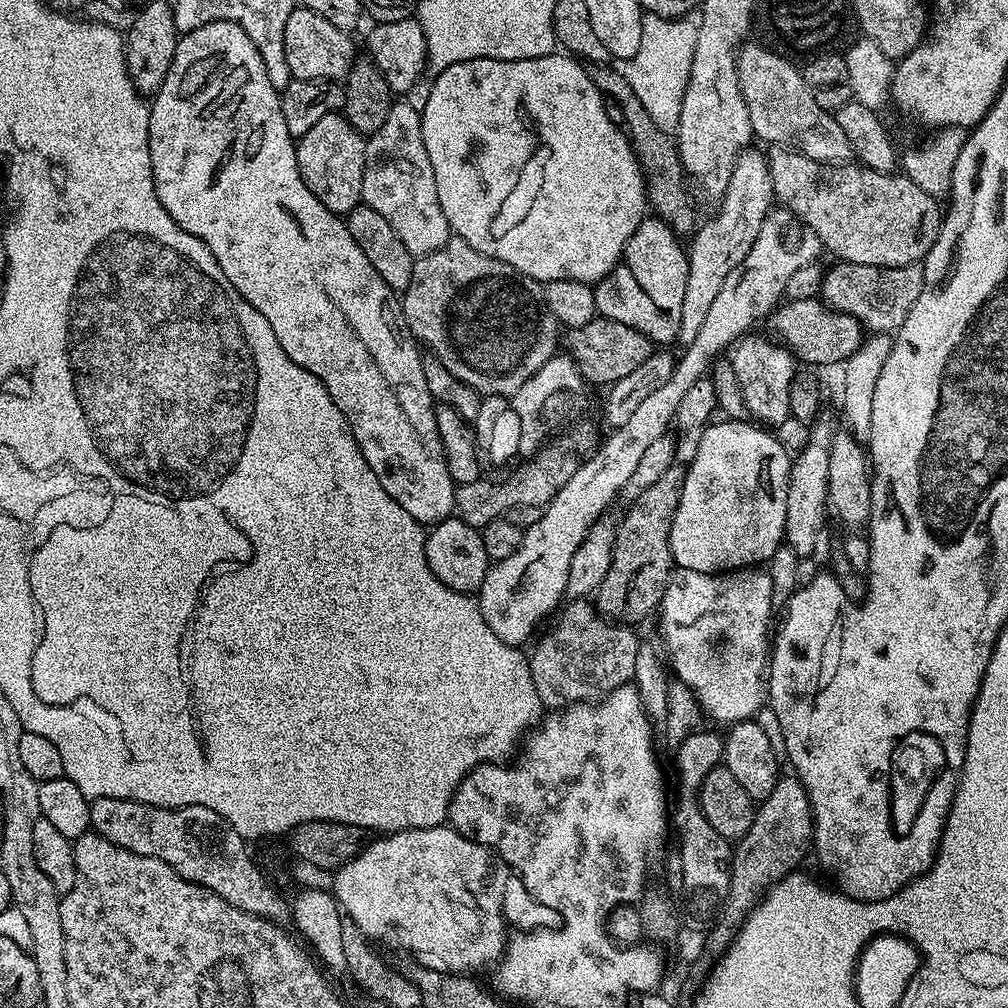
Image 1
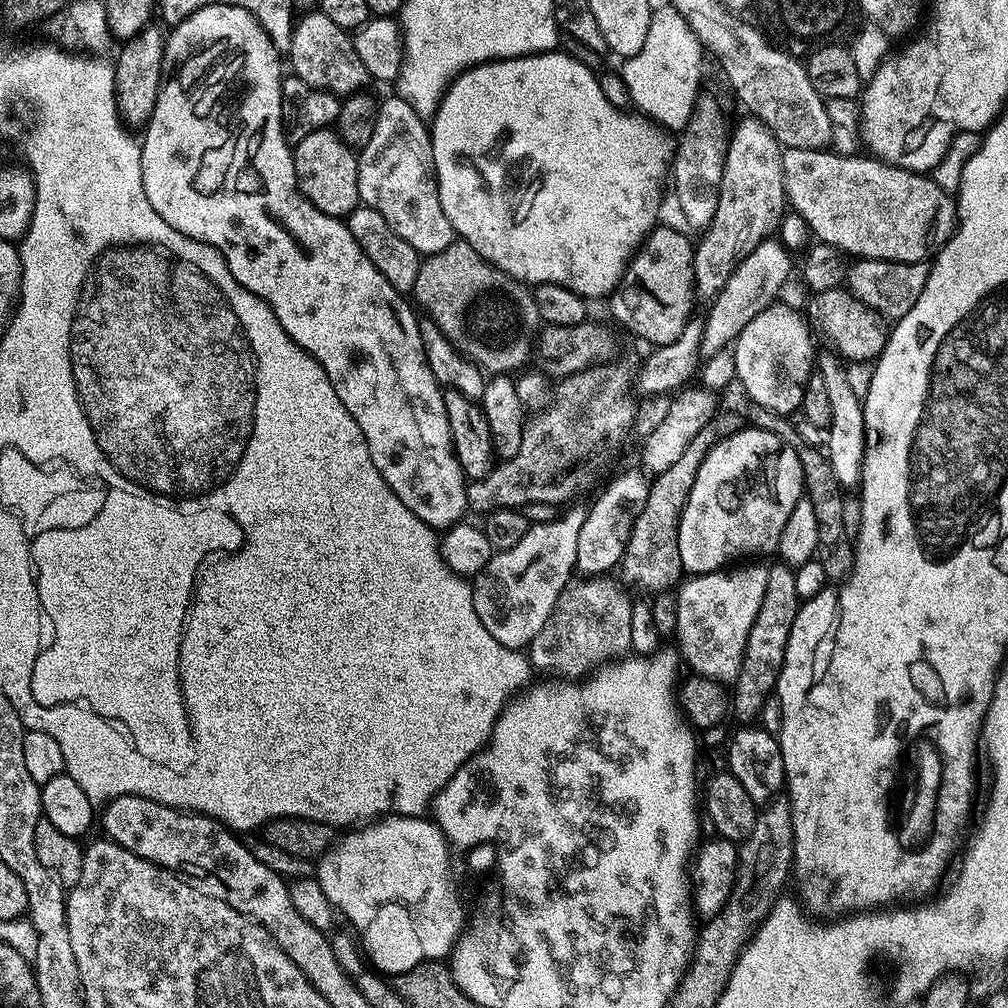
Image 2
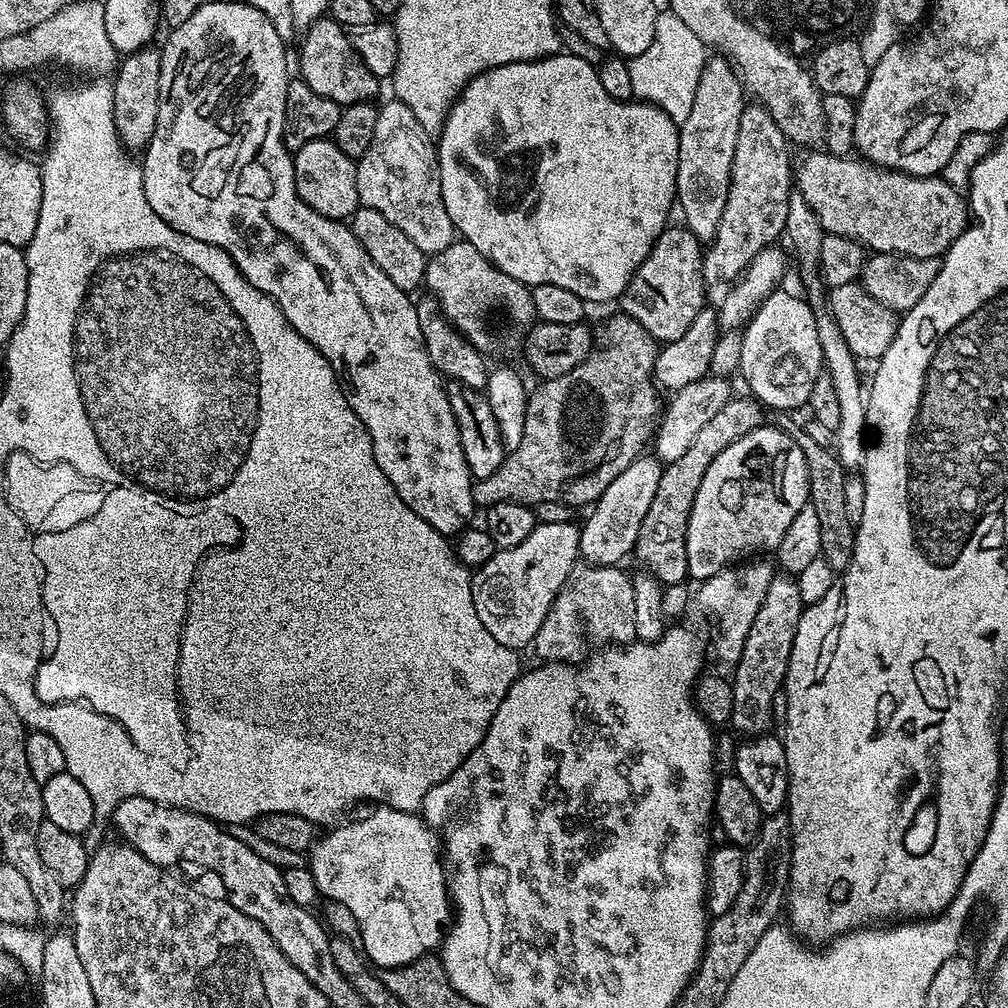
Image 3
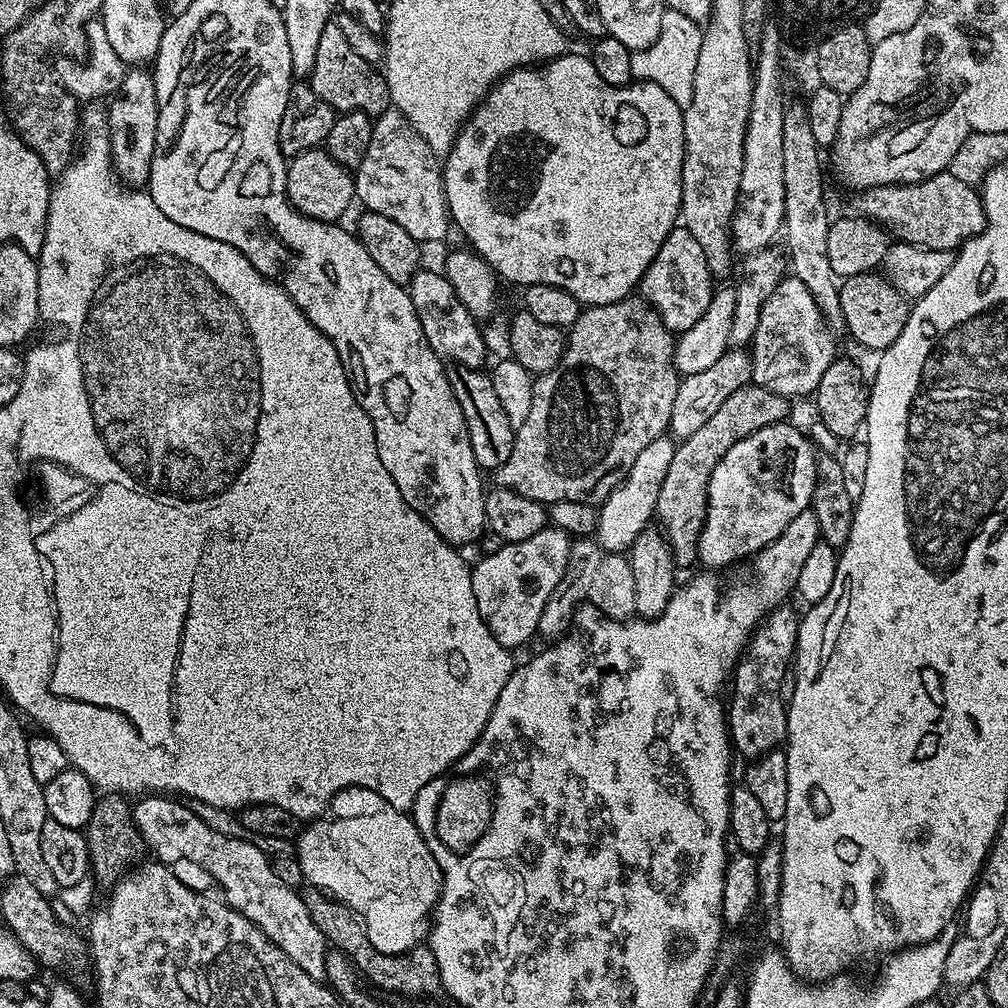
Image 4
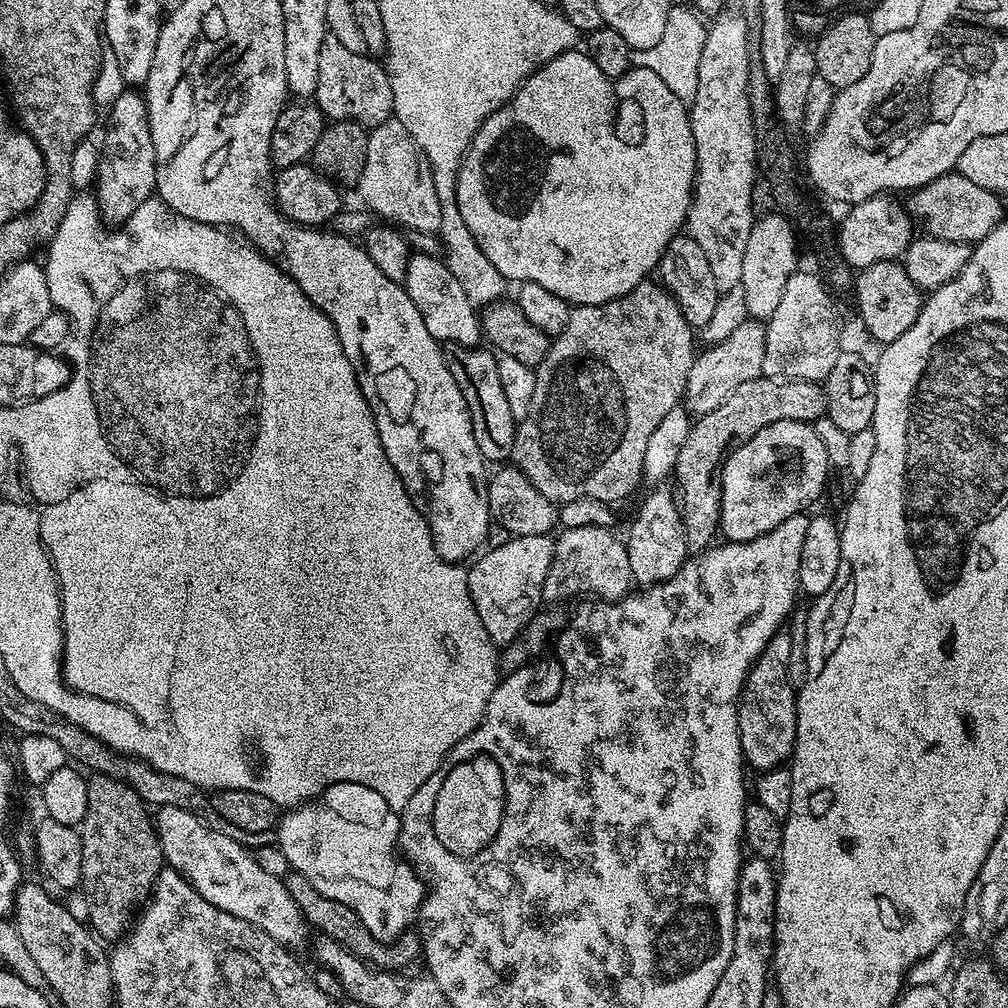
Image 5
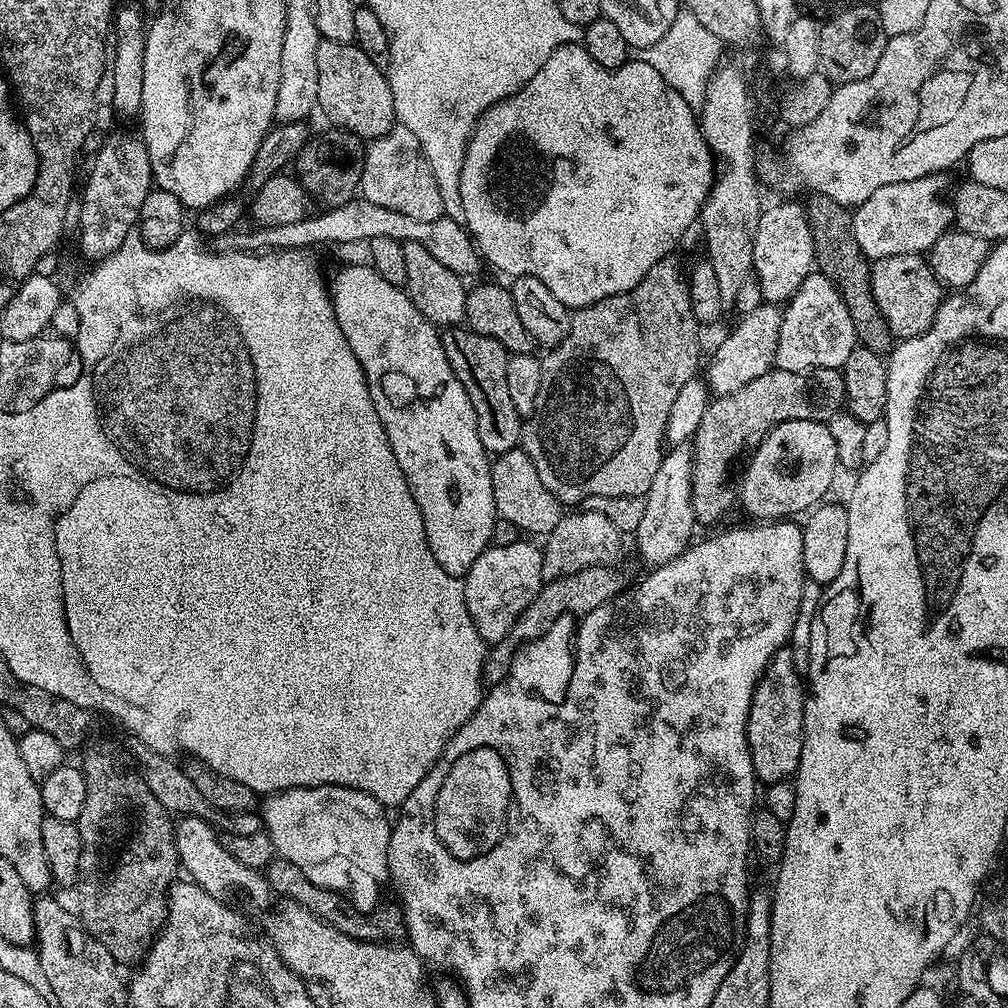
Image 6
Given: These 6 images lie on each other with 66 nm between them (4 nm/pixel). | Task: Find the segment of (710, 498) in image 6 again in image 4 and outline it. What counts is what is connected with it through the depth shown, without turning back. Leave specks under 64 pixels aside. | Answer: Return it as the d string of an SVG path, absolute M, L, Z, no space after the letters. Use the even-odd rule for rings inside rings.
M750 382L734 390L734 394L730 394L730 398L726 398L726 402L714 410L713 416L699 430L694 430L694 434L683 437L676 444L670 470L666 470L666 479L658 494L655 519L658 524L660 520L659 527L664 533L664 539L668 541L677 569L682 570L697 563L696 551L704 529L704 515L708 509L708 483L710 474L714 474L714 466L718 466L726 450L730 450L730 446L742 438L771 424L787 421L788 404L789 397L779 396Z

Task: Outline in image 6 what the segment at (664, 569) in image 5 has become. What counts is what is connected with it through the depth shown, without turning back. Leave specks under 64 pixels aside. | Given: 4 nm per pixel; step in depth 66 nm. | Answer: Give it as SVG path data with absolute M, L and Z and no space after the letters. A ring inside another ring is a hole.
M676 446L665 451L660 459L658 474L650 482L648 495L643 497L645 513L634 533L639 554L651 567L668 564L693 543L692 528L697 527L692 505L692 450L688 446Z

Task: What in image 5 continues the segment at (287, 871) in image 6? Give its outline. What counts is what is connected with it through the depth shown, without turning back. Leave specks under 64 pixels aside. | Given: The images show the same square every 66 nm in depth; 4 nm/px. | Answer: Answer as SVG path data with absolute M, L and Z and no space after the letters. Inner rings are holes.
M289 871L288 875L283 877L283 882L290 898L294 898L294 902L300 908L300 912L304 916L304 923L308 925L309 929L315 930L319 935L334 938L334 942L338 942L343 948L350 950L350 954L354 954L362 962L386 972L398 972L411 969L408 967L415 960L421 959L422 949L419 935L405 935L402 942L376 940L374 934L370 934L370 930L366 930L362 918L358 918L358 914L354 914L354 910L350 910L350 906L342 906L342 902L334 902L330 898L318 894L318 890L314 890L314 886L310 886L310 882L306 882L306 878L302 878L302 874Z

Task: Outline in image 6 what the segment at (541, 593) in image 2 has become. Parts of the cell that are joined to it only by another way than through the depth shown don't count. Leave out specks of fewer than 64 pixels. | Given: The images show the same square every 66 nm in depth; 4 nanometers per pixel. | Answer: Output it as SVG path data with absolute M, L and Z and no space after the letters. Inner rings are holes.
M519 538L512 545L501 548L489 547L463 577L467 609L479 636L487 645L496 644L509 633L517 615L533 601L544 585L541 578L543 551L525 540Z

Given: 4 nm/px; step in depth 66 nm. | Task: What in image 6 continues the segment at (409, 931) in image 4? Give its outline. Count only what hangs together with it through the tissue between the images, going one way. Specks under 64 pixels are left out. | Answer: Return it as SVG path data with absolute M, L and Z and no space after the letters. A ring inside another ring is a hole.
M327 784L313 788L291 788L285 792L273 792L263 801L264 824L270 842L276 848L276 856L286 862L294 862L314 886L334 890L348 897L352 905L360 912L375 913L376 903L380 900L380 891L384 883L389 883L388 847L392 824L386 813L385 805L373 796L367 796L362 790L343 788Z

